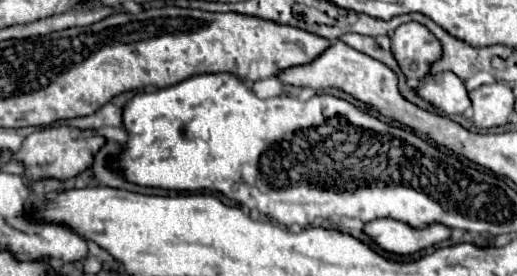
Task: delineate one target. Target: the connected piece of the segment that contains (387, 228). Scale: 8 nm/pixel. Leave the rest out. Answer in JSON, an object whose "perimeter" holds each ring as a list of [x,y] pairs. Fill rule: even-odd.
{"perimeter":[[[395,219],[369,221],[363,231],[387,253],[413,255],[421,249],[433,247],[451,237],[451,229],[445,225],[429,225],[427,229],[413,229],[407,223]]]}

